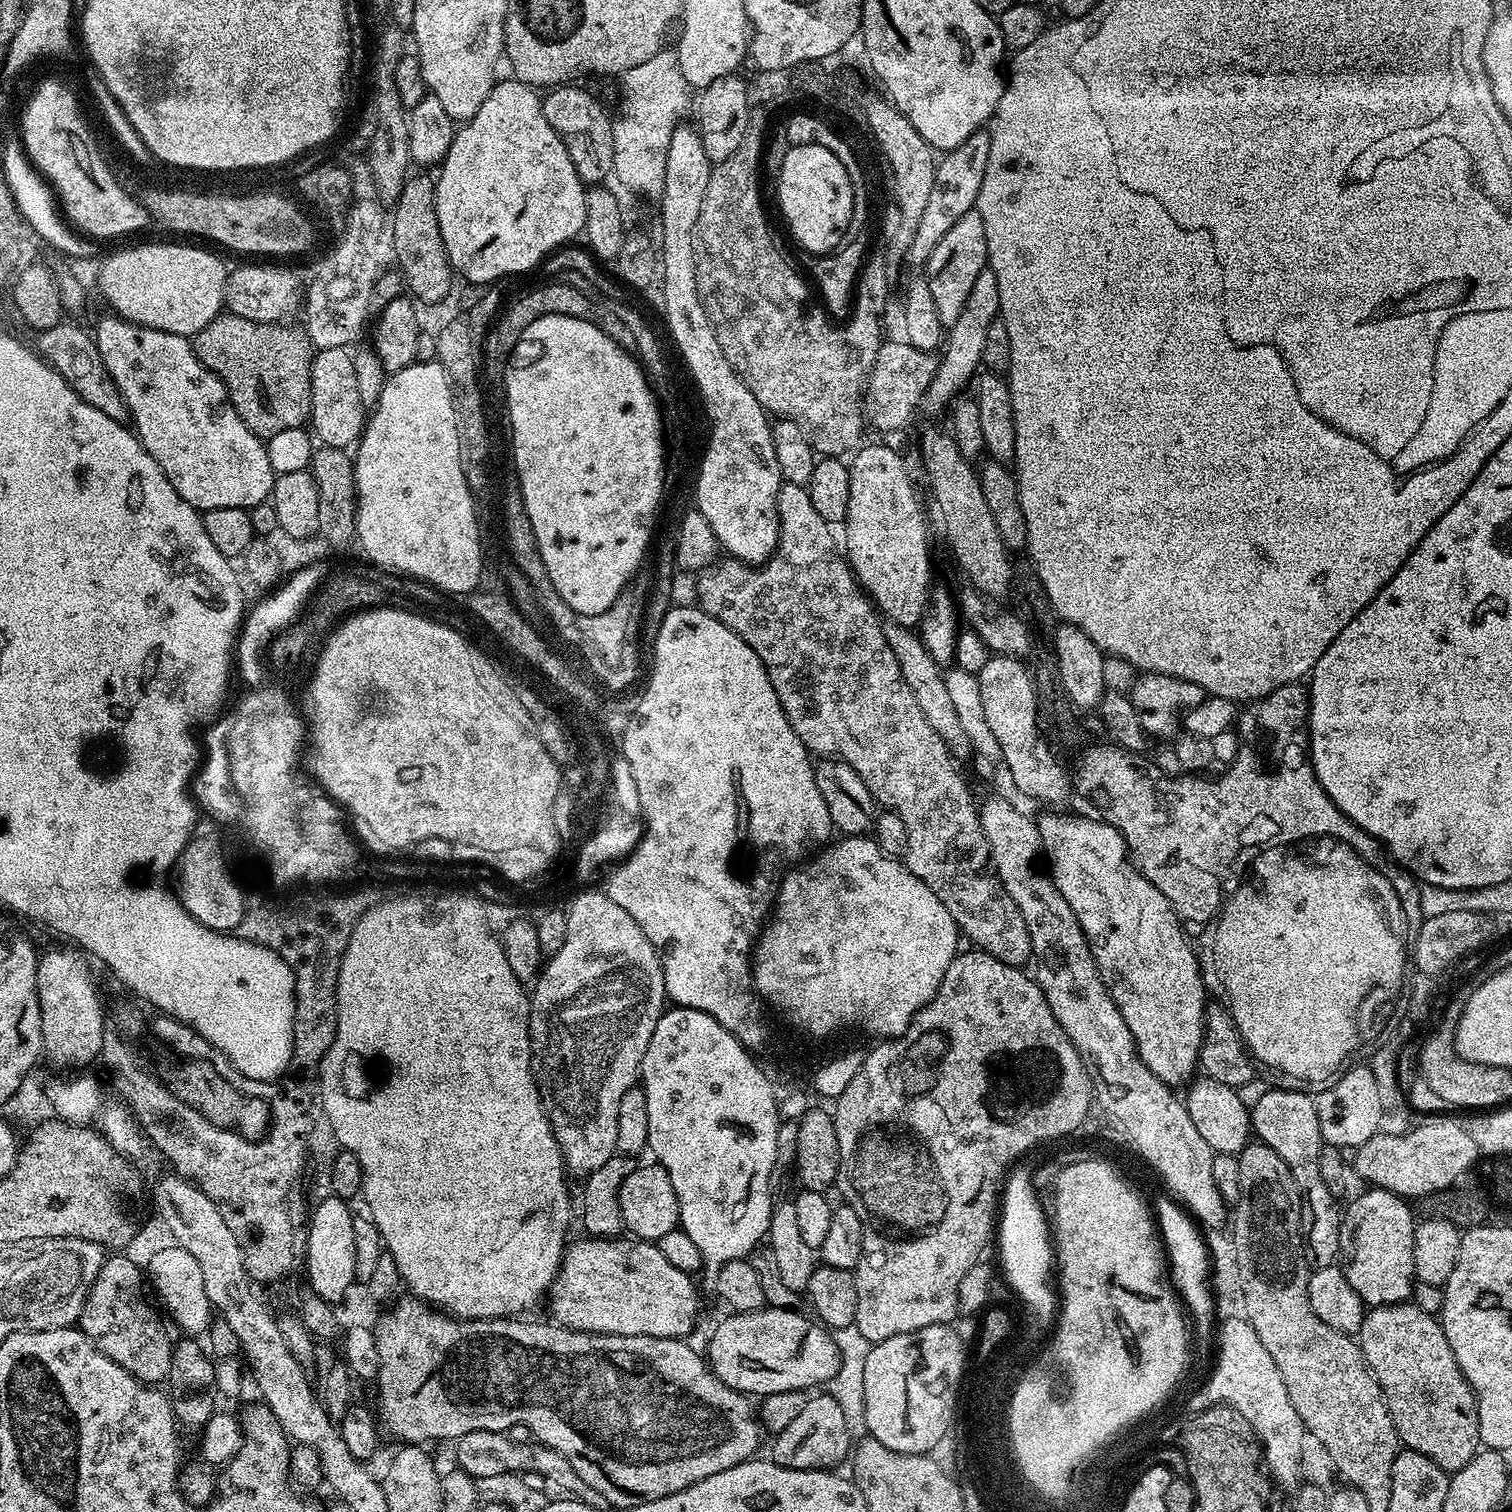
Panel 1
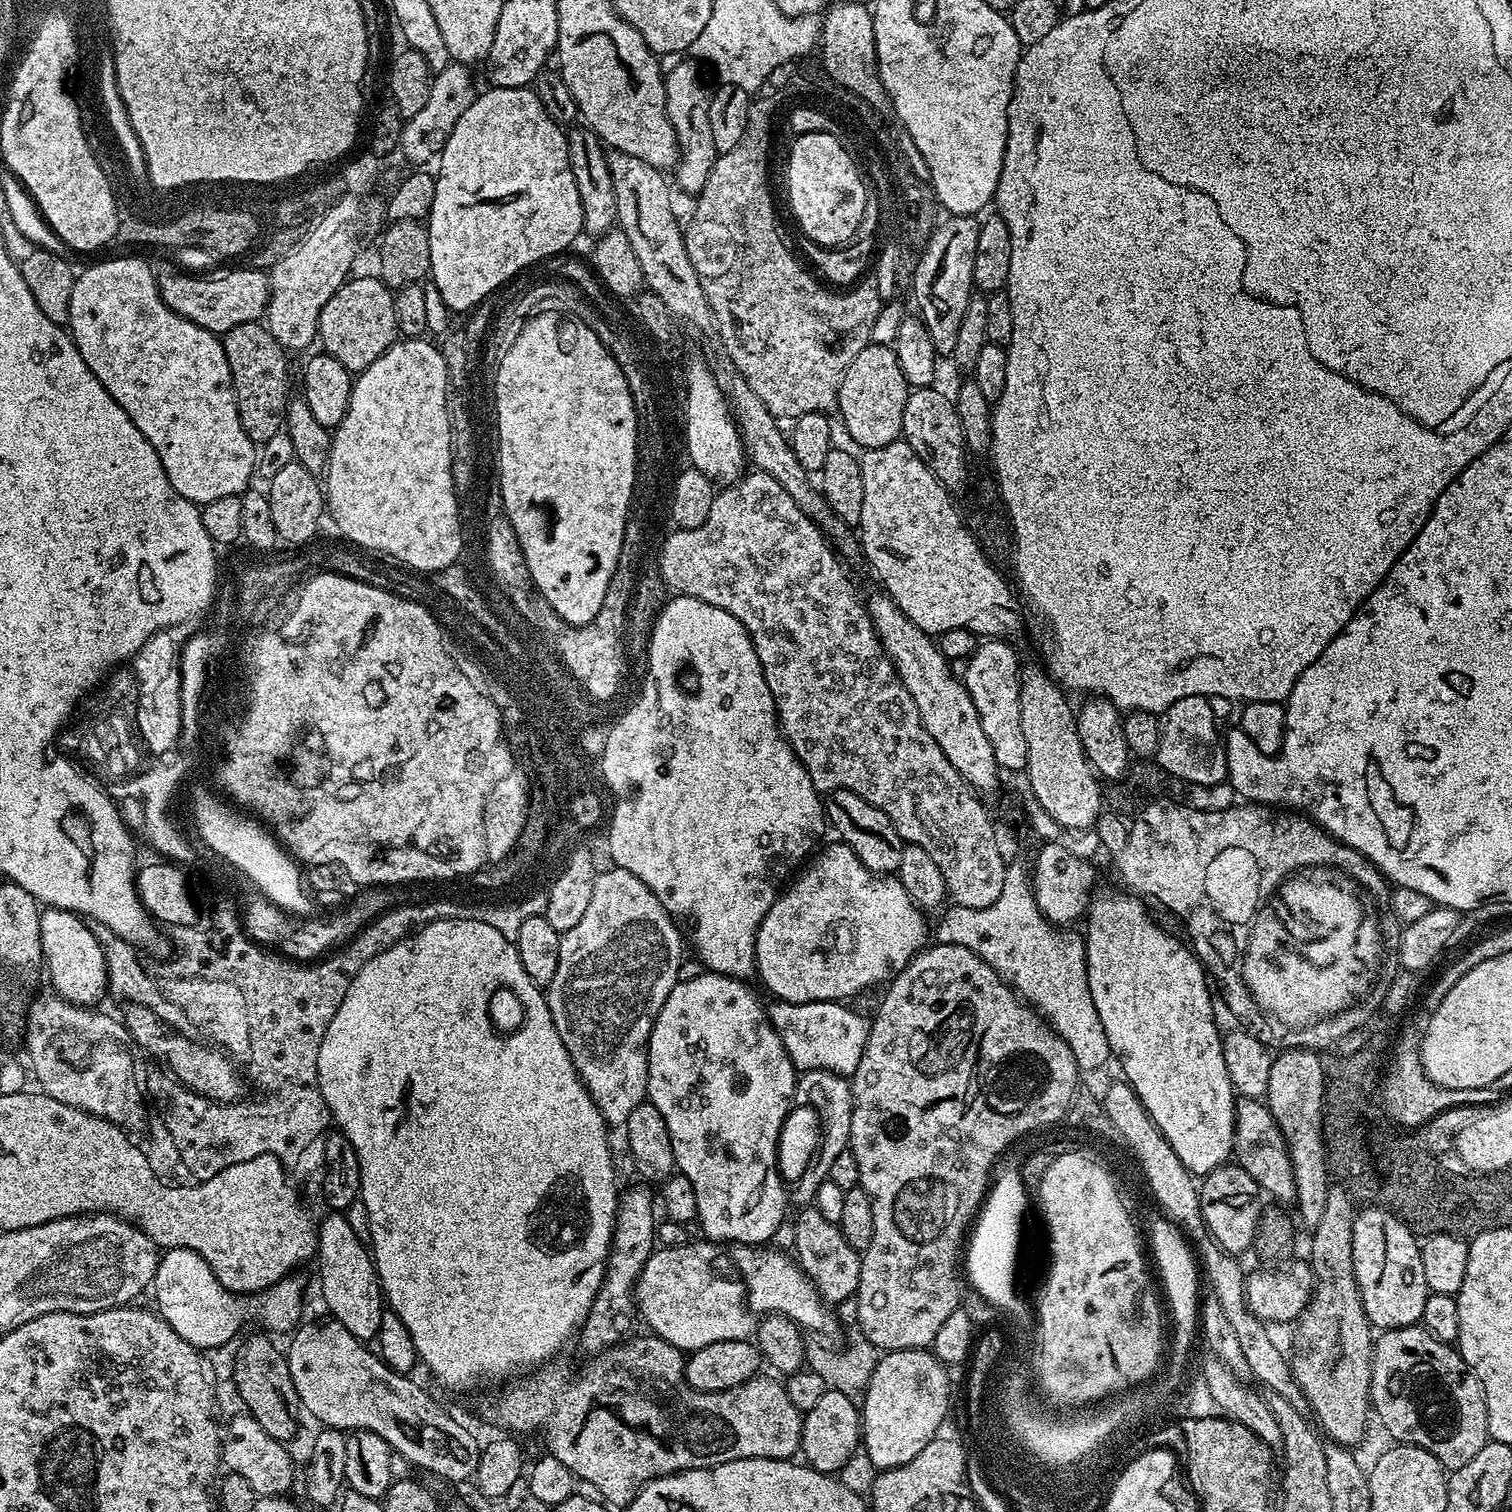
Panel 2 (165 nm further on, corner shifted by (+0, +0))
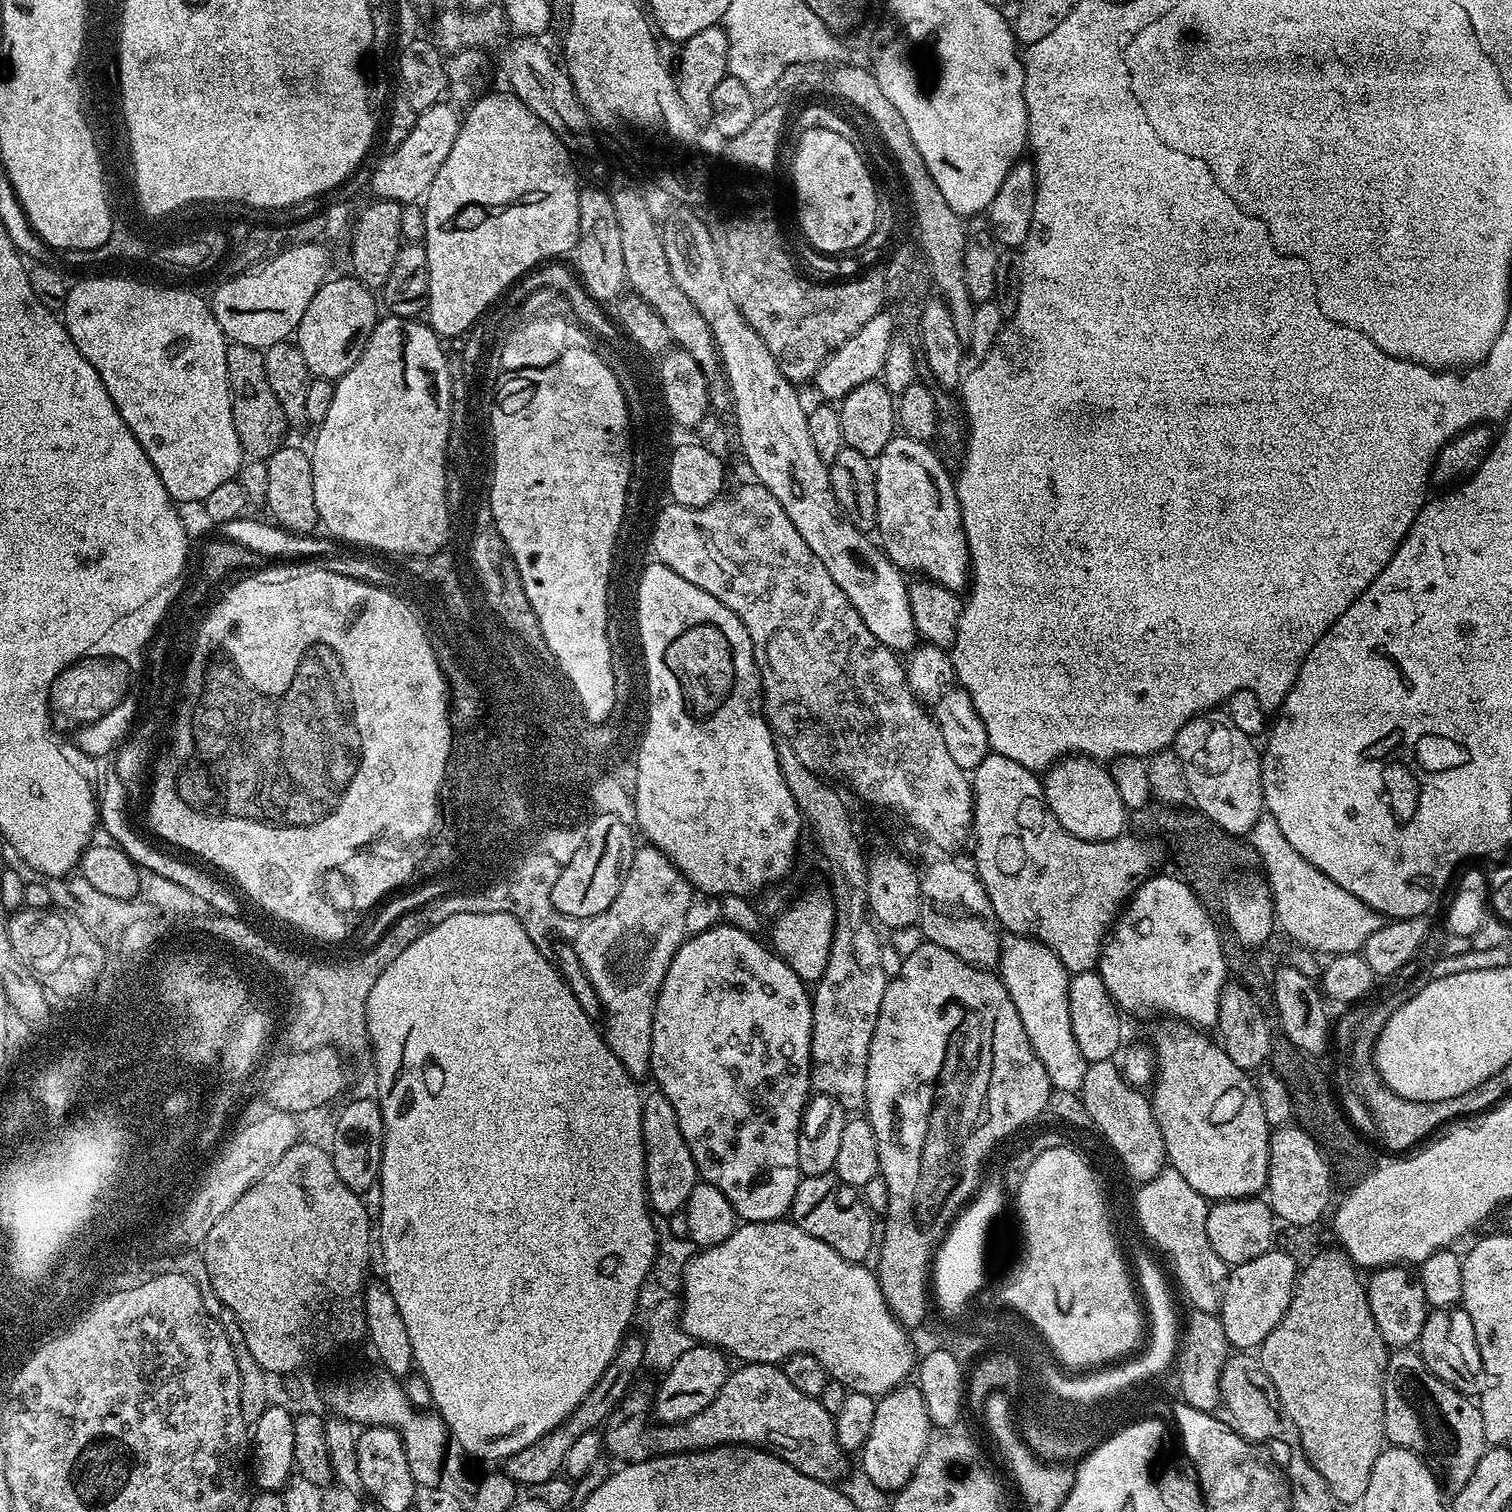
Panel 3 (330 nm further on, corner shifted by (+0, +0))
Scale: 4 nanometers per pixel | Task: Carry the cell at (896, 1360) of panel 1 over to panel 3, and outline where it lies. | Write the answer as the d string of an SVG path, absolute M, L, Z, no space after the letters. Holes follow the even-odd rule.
M905 1382L892 1392L887 1392L885 1396L879 1397L876 1401L874 1427L871 1428L870 1438L866 1438L863 1449L858 1456L858 1459L864 1463L863 1475L868 1476L870 1482L874 1482L874 1486L878 1486L886 1493L895 1494L899 1492L900 1488L906 1486L906 1482L914 1474L922 1454L928 1448L933 1432L934 1425L932 1419L928 1417L926 1402L915 1383Z

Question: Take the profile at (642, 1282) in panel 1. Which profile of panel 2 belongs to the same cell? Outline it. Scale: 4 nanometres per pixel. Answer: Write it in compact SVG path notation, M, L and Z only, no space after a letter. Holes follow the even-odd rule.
M707 1238L699 1239L673 1248L657 1247L652 1257L644 1263L644 1269L636 1279L634 1299L639 1319L642 1318L648 1323L649 1333L661 1336L681 1352L691 1354L702 1346L710 1346L710 1342L749 1339L755 1333L760 1318L770 1315L771 1312L788 1316L809 1333L828 1332L835 1326L833 1309L825 1303L811 1278L794 1262L788 1252L789 1257L786 1253L772 1248L773 1246L729 1244L713 1242Z

